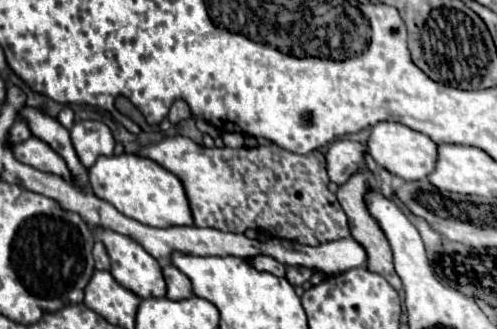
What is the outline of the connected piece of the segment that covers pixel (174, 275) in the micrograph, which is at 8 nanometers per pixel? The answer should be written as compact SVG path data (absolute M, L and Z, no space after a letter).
M168 264L168 266L164 266L162 272L164 272L166 284L168 284L168 294L166 296L170 300L184 300L184 298L192 296L192 284L178 268Z

